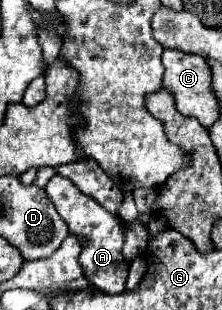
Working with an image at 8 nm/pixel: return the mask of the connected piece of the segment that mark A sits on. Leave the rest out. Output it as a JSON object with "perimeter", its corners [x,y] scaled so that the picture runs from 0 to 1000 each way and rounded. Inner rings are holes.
{"perimeter":[[[248,565],[212,603],[212,629],[248,655],[266,694],[311,732],[311,752],[365,777],[365,823],[356,848],[392,894],[392,906],[464,945],[554,945],[572,887],[581,887],[581,842],[554,829],[554,784],[563,784],[563,726],[536,700],[500,694],[464,674],[428,642],[374,629],[302,571]]]}

